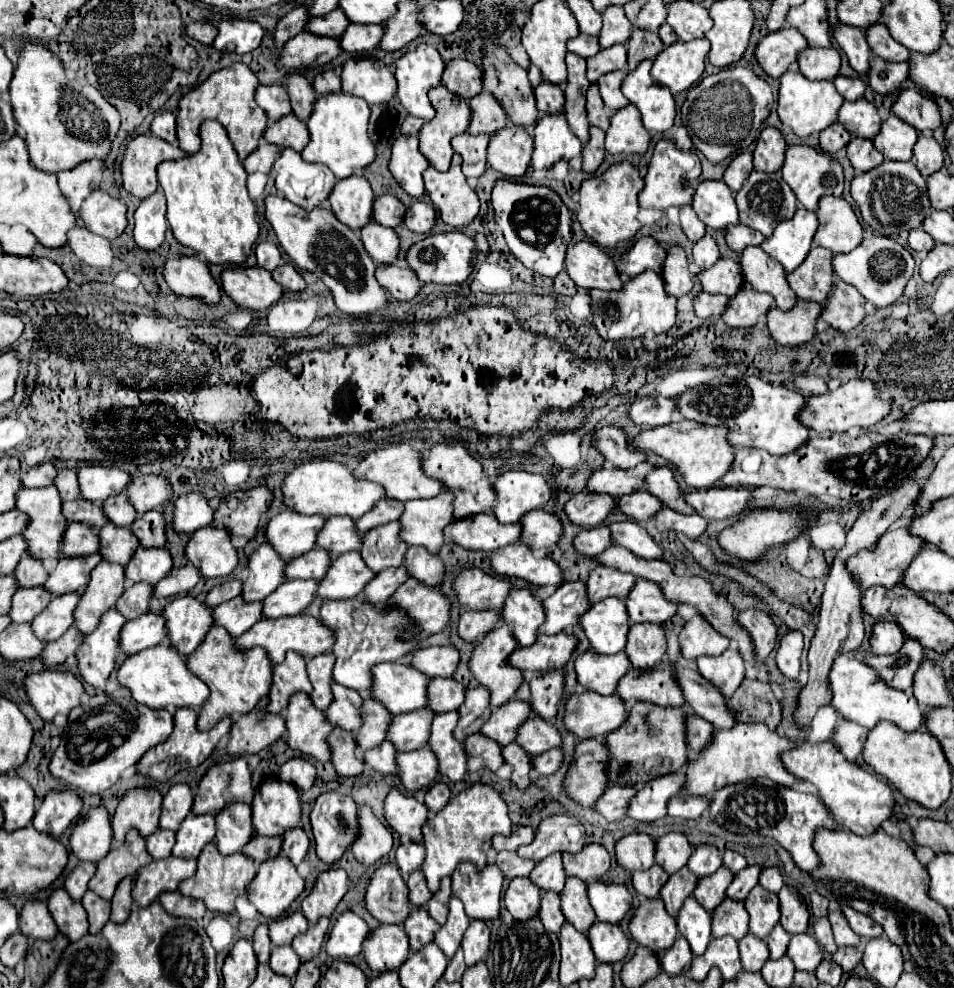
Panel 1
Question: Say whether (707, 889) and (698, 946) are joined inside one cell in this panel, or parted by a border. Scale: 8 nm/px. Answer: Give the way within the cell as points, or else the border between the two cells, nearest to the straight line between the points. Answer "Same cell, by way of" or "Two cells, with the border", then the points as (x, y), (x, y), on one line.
Two cells, with the border (693, 896), (695, 897), (696, 901), (700, 902), (700, 905), (702, 905), (702, 907), (704, 907), (706, 911), (709, 911), (712, 914)

